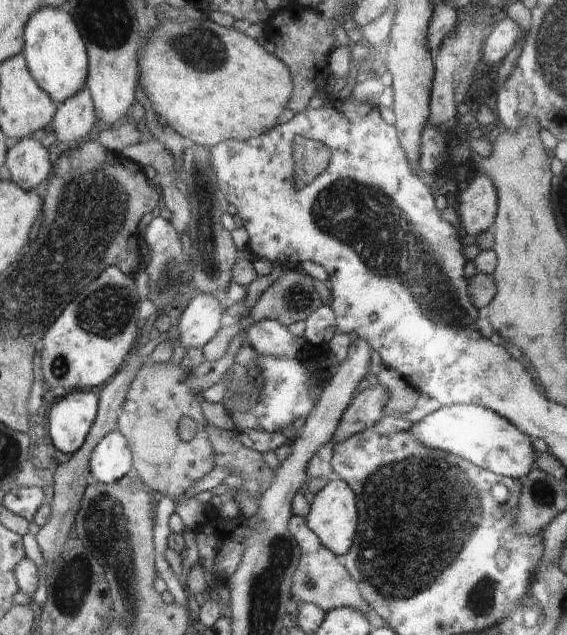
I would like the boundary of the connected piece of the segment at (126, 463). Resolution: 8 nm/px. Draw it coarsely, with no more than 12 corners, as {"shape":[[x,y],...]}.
{"shape":[[119,430],[100,439],[89,462],[100,489],[129,473],[130,443]]}

